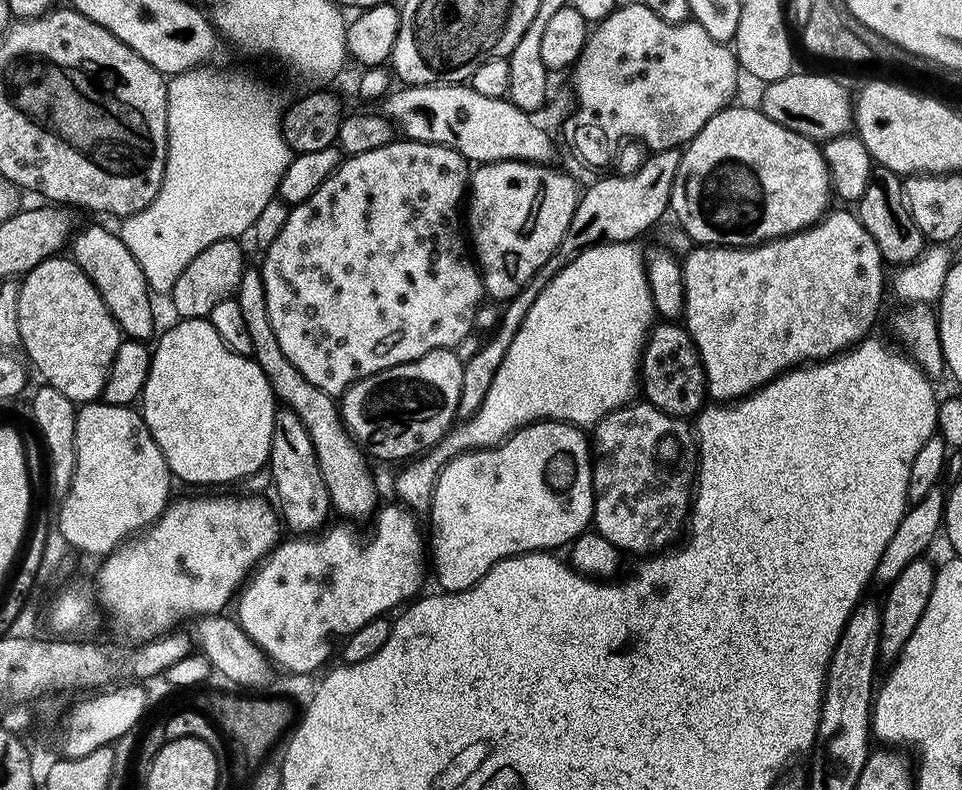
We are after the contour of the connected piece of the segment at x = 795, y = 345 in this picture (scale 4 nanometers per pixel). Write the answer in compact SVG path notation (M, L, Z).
M829 211L820 217L809 228L803 228L789 236L780 236L777 240L768 240L765 244L756 244L752 248L722 248L719 246L696 246L688 257L683 257L684 269L684 314L682 323L688 329L690 338L696 343L696 349L700 355L700 361L706 374L708 383L708 396L716 399L716 402L735 402L743 400L752 392L764 387L777 376L784 375L789 368L803 366L809 362L819 362L840 353L860 343L869 335L872 323L880 312L880 303L884 300L884 288L886 292L886 265L878 245L874 238L870 238L866 226L856 216L855 211L848 212Z

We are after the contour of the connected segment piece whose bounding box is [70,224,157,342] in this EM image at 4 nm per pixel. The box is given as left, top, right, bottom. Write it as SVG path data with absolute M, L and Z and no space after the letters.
M92 224L79 232L80 229L70 240L71 260L86 274L86 278L90 278L90 282L94 282L121 333L134 340L151 341L157 331L156 316L152 313L154 296L148 287L146 274L142 274L142 266L134 262L134 254L126 250L126 242L122 242L113 229L111 232L100 224Z

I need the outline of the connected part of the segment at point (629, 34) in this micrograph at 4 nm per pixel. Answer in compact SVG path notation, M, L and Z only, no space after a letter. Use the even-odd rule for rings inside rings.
M642 2L623 4L621 3L613 8L607 18L599 21L589 31L588 40L584 44L580 59L576 61L570 72L570 75L572 75L572 88L576 91L576 109L573 110L572 117L564 124L564 136L568 139L569 146L582 159L589 160L596 168L611 162L612 156L608 152L614 151L616 144L622 143L623 140L641 140L646 146L645 149L654 152L687 145L689 140L696 137L698 130L702 130L702 126L706 126L706 122L710 122L710 118L714 118L714 114L718 114L723 108L727 108L733 103L732 95L736 92L736 75L741 75L742 72L735 51L727 44L714 42L714 38L710 38L710 34L706 34L706 30L702 30L702 26L698 26L695 20L689 18L683 20L681 24L675 24L658 18L658 14L654 14L654 10L650 10Z

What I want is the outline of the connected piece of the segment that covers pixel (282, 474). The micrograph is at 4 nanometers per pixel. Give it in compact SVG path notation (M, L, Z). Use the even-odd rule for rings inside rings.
M285 408L279 409L276 414L269 470L276 486L277 505L285 527L289 527L296 536L309 536L321 531L327 525L329 514L332 514L329 491L326 490L317 452L306 433L305 424L293 411Z

